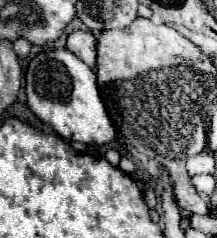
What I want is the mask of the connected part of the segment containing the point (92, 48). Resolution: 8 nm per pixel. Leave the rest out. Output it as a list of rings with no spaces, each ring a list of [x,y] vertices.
[[[75,31],[67,39],[67,49],[75,53],[93,71],[97,69],[97,39],[89,31]]]

